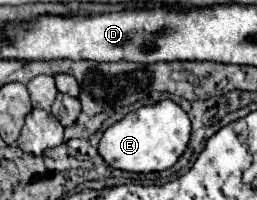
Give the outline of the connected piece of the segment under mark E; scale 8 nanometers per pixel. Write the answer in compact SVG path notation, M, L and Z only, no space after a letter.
M167 98L155 104L141 106L109 126L101 136L99 154L109 166L125 172L161 172L171 168L185 152L189 134L191 120L187 112Z

